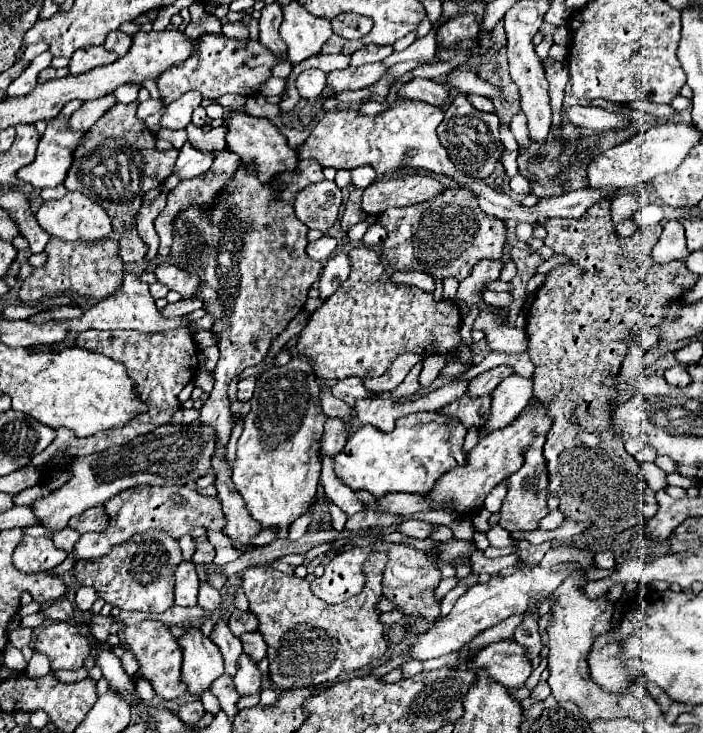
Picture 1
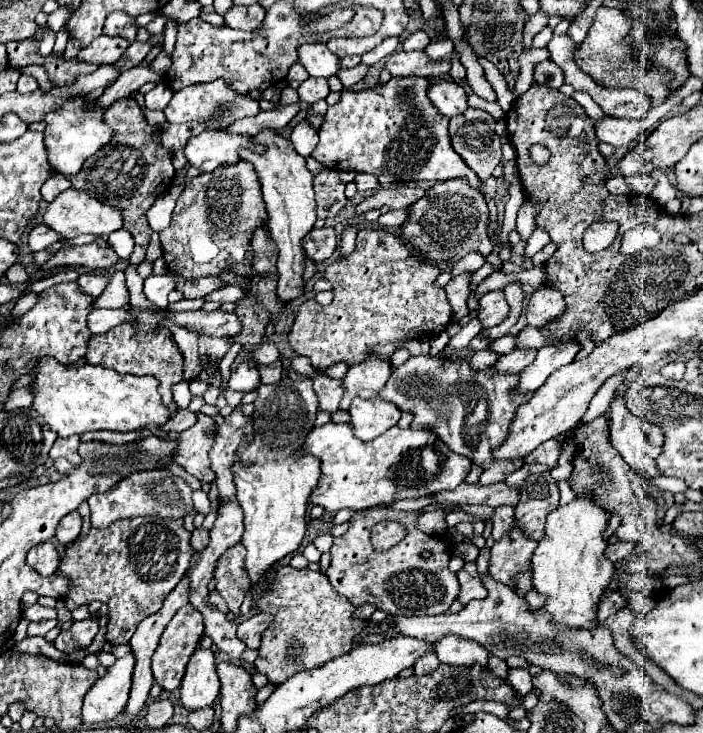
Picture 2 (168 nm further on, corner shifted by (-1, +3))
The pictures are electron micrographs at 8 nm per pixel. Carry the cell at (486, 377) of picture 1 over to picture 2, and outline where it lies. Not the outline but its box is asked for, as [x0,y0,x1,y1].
[492,350,536,374]

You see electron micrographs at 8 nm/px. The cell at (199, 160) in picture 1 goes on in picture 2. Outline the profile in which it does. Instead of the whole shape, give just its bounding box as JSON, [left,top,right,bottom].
[184,132,262,172]

